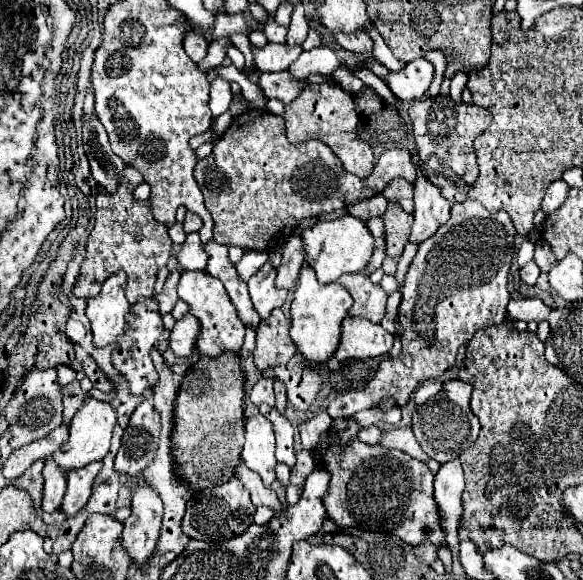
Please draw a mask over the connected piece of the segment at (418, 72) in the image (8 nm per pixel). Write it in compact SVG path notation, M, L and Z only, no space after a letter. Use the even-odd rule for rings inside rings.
M423 58L409 62L401 72L389 72L377 60L365 60L363 64L369 70L373 70L379 78L383 78L399 100L407 100L407 102L421 98L429 90L429 84L435 74L435 66Z

